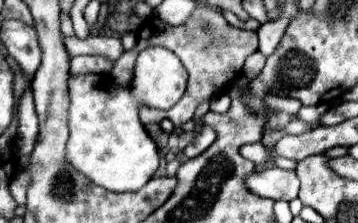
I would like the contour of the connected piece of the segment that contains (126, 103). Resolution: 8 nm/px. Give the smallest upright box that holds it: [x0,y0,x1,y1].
[66,47,188,191]

